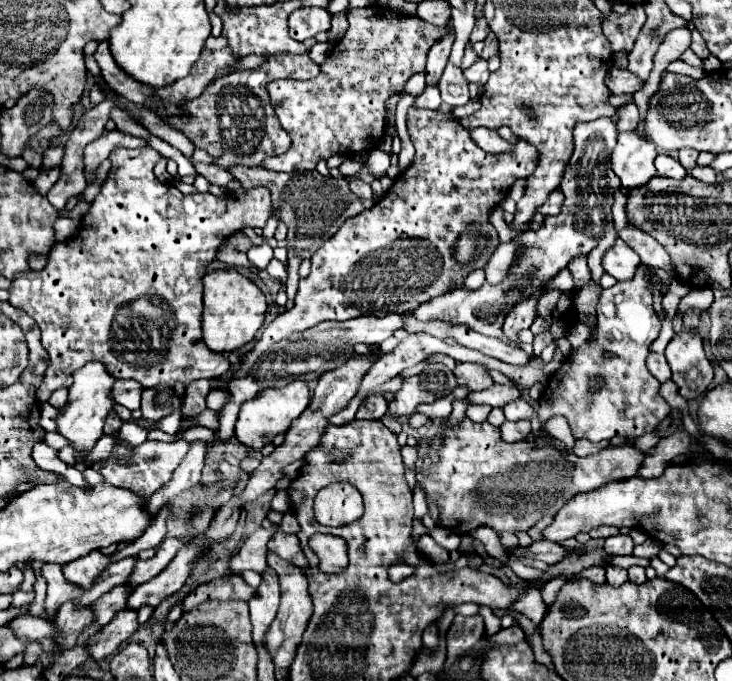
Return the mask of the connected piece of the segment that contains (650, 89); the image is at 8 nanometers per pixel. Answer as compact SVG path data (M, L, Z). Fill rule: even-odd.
M686 28L674 29L665 36L653 58L654 66L648 79L646 79L644 89L640 89L634 95L636 107L640 111L640 119L644 119L648 105L650 105L650 97L654 97L659 89L660 78L662 73L666 71L666 66L671 61L679 59L690 48L690 44L691 32Z

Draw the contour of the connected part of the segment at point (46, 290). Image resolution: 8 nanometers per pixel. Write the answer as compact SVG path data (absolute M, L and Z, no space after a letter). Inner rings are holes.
M150 145L142 149L114 149L108 155L112 163L108 179L84 215L80 233L50 249L48 265L42 273L18 273L12 279L8 303L26 311L36 321L42 331L42 347L50 355L44 381L36 391L38 403L48 401L56 389L68 389L72 385L72 373L88 361L100 361L112 377L134 379L142 389L156 389L160 385L172 389L176 383L188 387L198 379L220 377L230 367L224 355L206 349L202 341L204 273L196 273L196 267L206 267L213 261L218 247L230 235L244 227L266 225L272 211L270 191L266 187L254 187L242 197L214 197L212 193L184 195L174 185L164 185L156 179L154 165L160 157ZM140 299L150 299L150 313L132 309L132 303Z

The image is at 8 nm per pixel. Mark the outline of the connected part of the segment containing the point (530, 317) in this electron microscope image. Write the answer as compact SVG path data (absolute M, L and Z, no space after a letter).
M532 299L530 301L520 301L504 319L504 325L502 325L502 331L506 335L506 339L510 341L518 341L518 331L522 329L530 329L532 321L536 319L536 303L538 299Z

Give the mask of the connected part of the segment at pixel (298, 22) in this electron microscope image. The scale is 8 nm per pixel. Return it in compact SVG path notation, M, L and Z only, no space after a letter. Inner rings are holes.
M302 7L288 17L290 37L296 41L306 41L320 31L330 29L330 13L322 7Z

